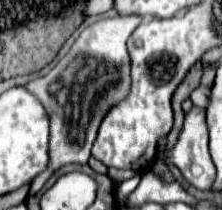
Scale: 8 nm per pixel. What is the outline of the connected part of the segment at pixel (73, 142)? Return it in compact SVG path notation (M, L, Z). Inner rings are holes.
M114 16L94 22L78 36L70 52L44 78L40 78L40 90L36 96L44 104L50 118L50 162L44 174L34 178L30 194L36 194L60 166L88 162L98 122L114 104L124 100L130 90L130 56L126 40L140 22L140 16ZM46 88L62 88L62 100L46 94Z

